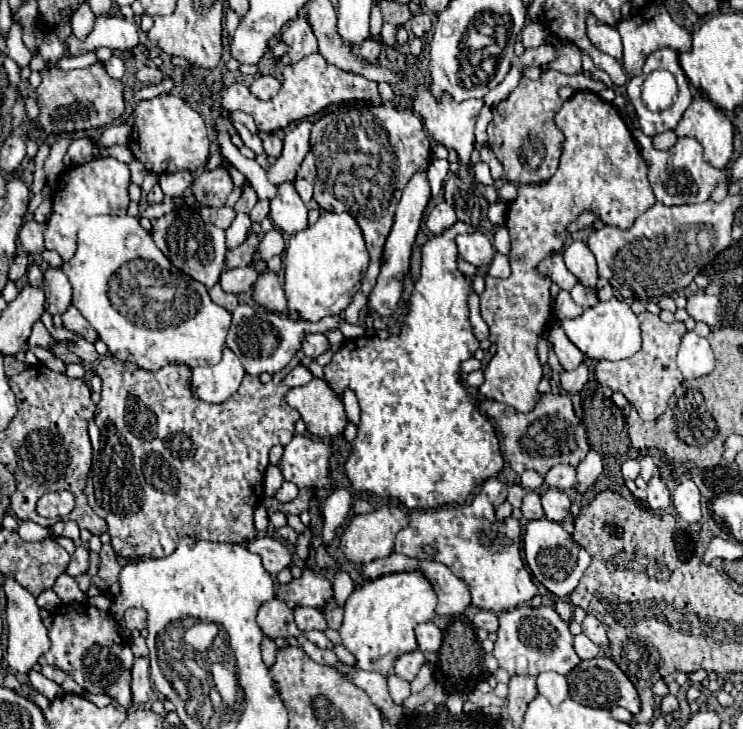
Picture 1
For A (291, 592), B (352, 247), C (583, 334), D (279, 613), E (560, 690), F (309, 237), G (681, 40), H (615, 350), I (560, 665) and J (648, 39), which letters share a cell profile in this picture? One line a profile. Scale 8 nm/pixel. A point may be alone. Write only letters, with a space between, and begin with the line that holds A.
A
B F
C H
D
E
G J
I

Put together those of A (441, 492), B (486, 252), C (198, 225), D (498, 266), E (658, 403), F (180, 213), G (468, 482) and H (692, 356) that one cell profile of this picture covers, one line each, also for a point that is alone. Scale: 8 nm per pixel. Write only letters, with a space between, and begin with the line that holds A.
A G
B
C F
D
E
H

